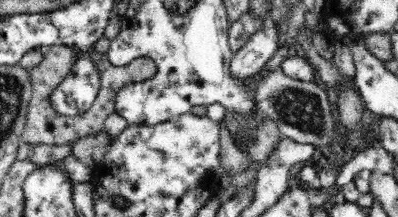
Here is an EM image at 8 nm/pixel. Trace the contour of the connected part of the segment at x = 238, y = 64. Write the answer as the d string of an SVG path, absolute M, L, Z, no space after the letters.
M266 21L264 27L253 33L251 38L242 46L230 62L230 72L238 79L249 79L261 72L265 63L278 49L280 39L280 25L273 21Z

